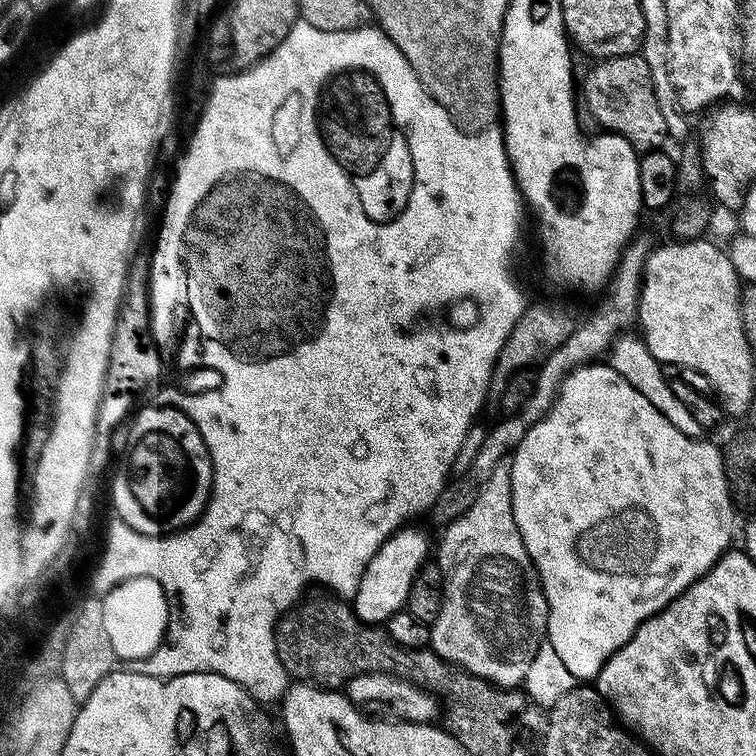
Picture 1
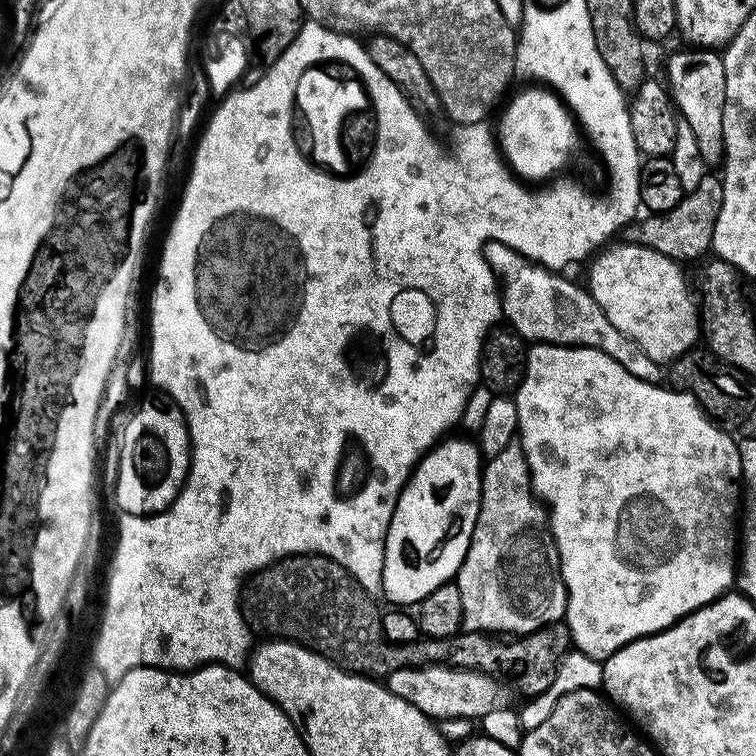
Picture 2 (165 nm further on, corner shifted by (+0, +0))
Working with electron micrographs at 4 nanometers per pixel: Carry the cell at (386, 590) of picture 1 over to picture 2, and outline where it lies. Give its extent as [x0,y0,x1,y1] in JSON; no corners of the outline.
[382,439,482,606]

